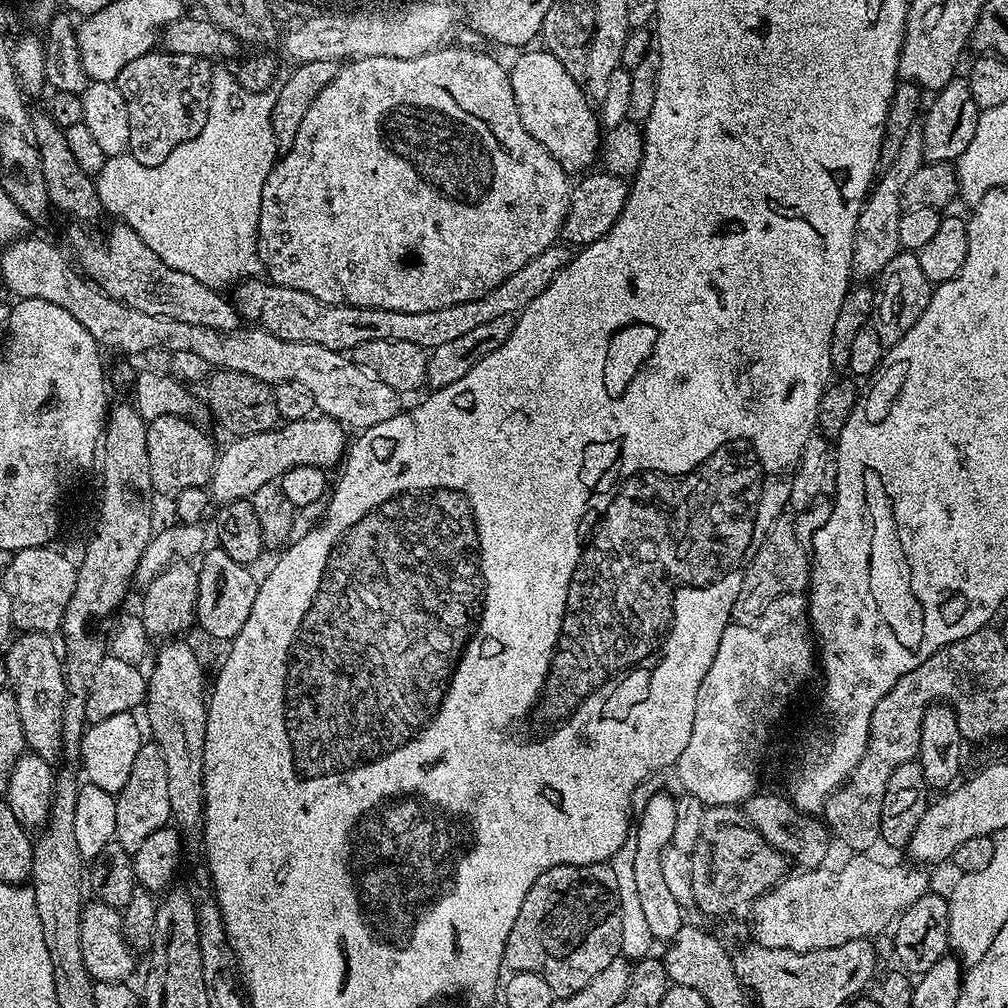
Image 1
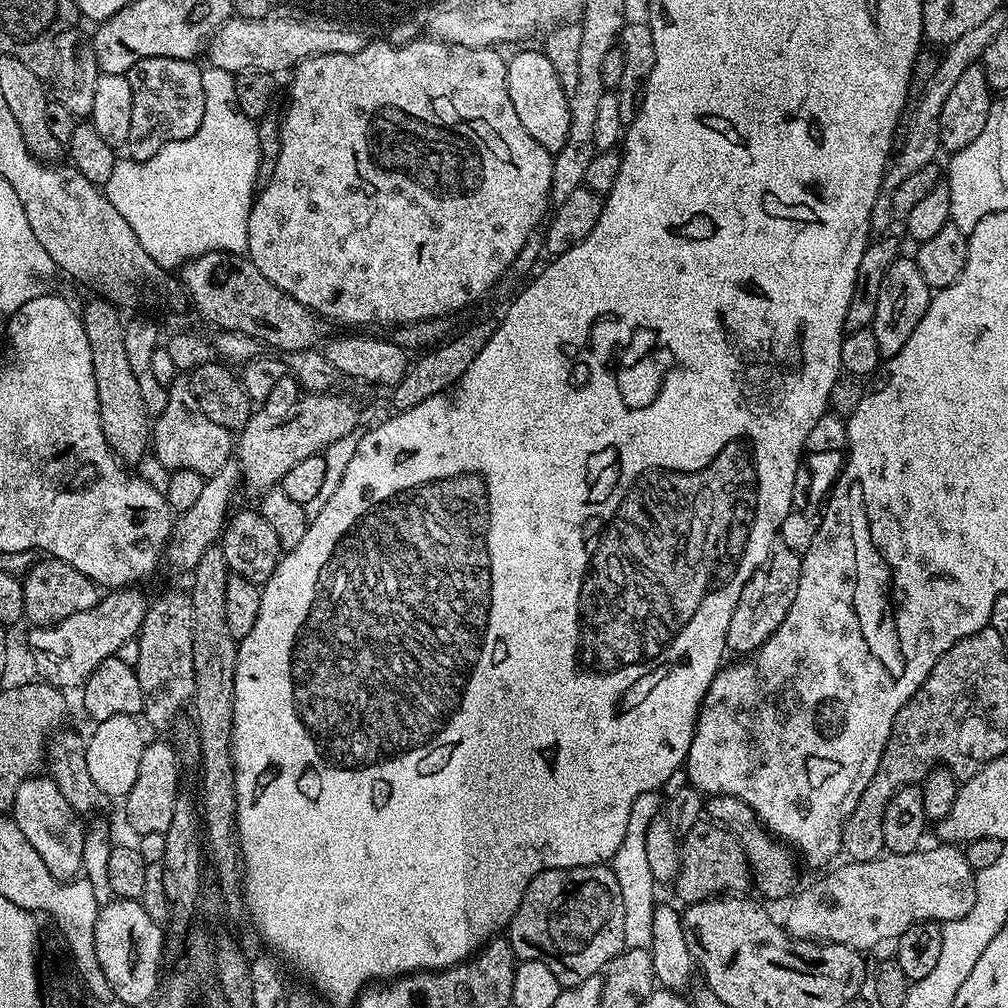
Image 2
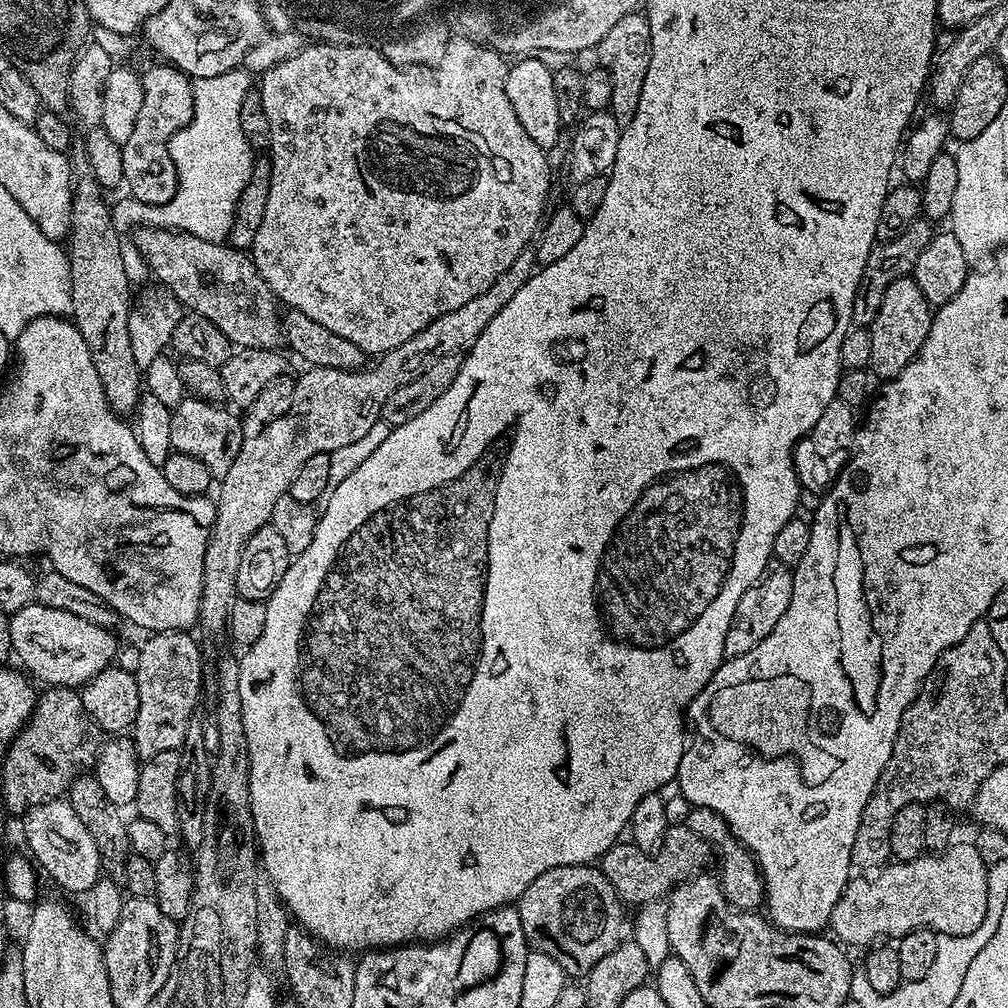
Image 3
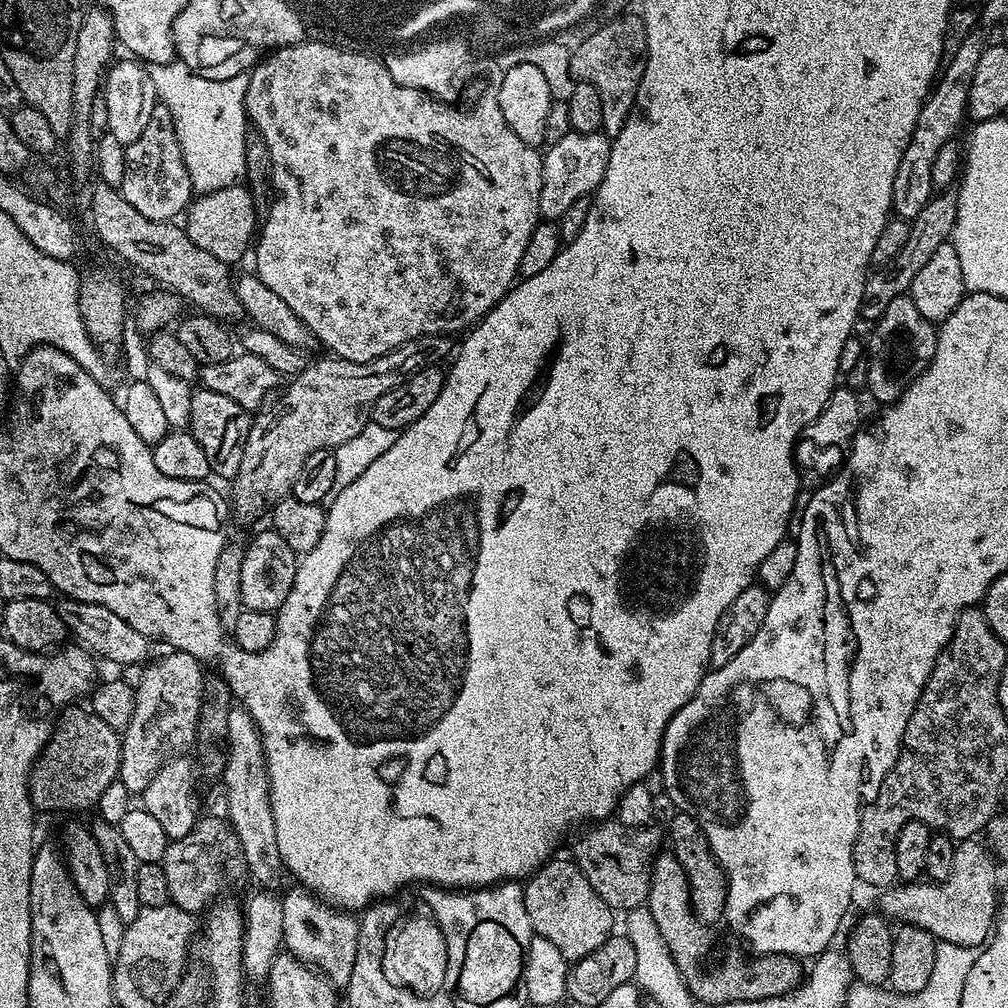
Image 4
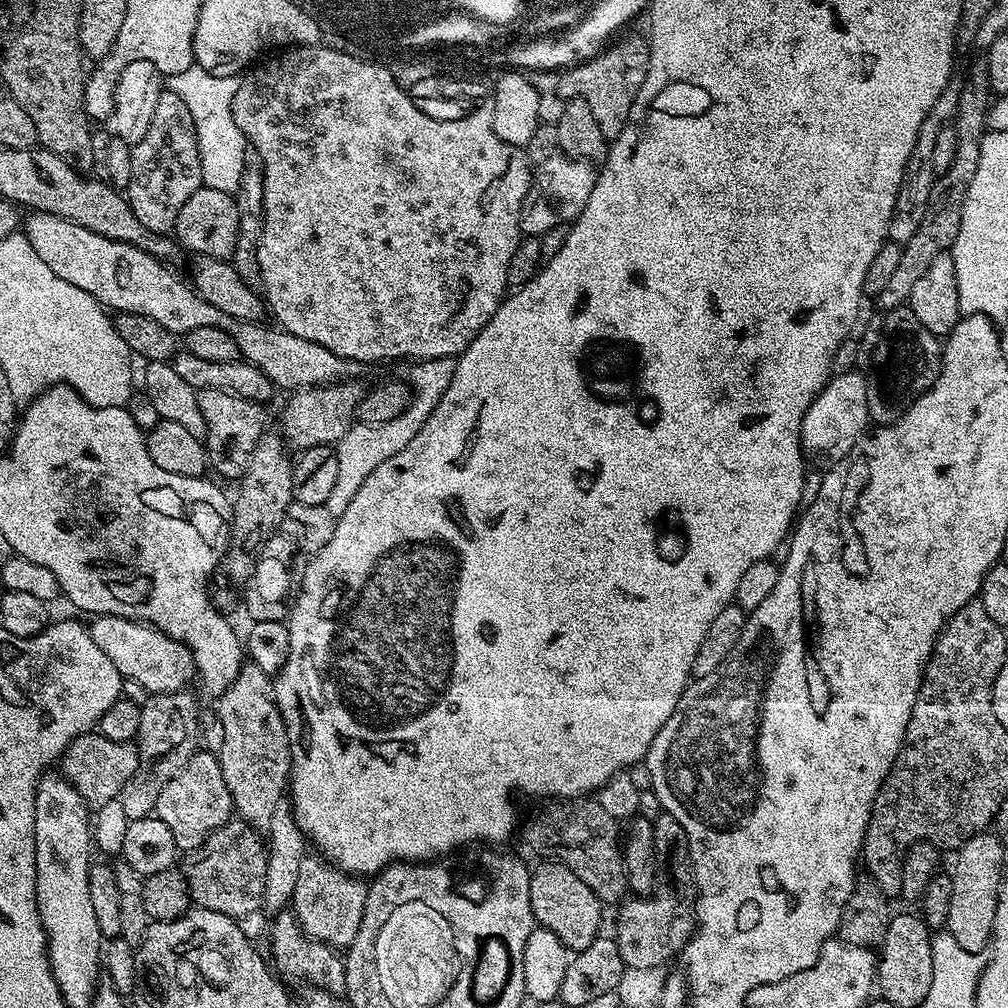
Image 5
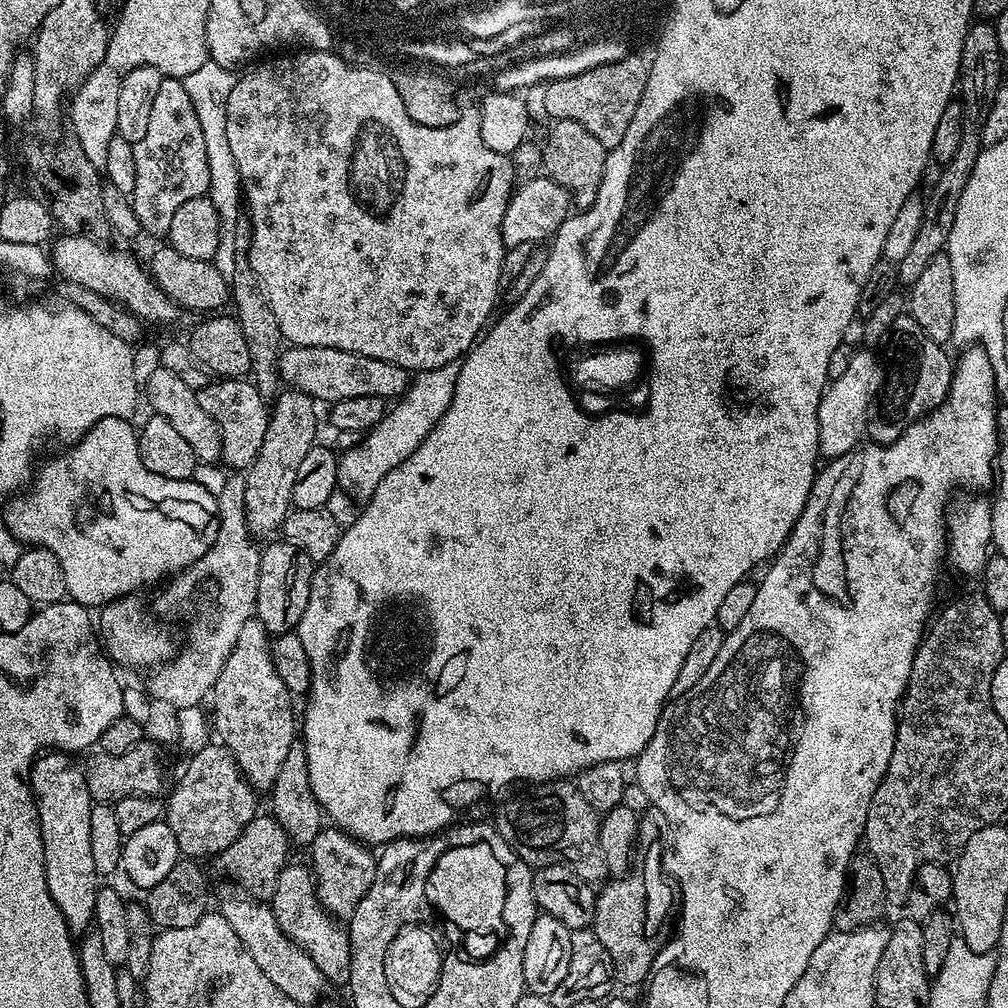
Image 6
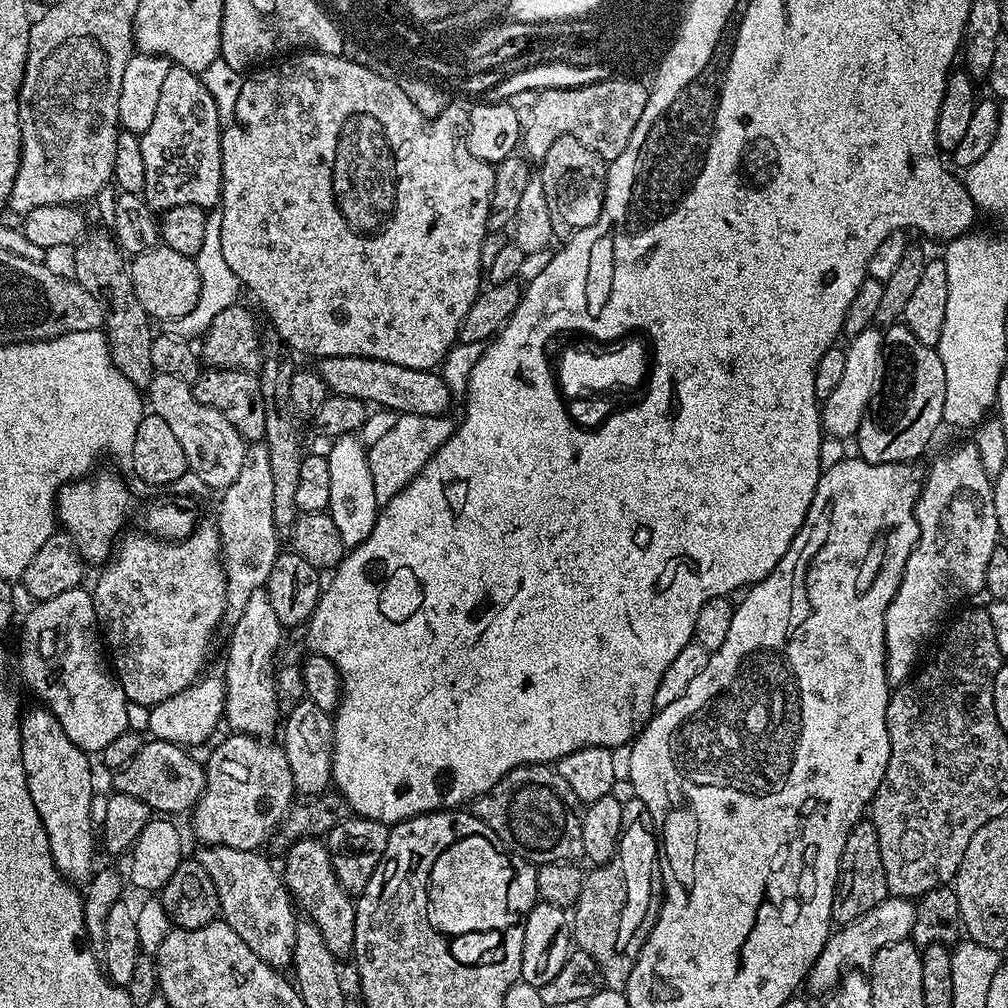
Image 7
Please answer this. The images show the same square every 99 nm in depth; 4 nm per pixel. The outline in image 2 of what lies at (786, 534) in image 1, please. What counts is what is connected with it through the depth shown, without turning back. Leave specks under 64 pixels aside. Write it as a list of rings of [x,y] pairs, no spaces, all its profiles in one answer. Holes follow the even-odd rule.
[[[779,542],[773,544],[764,567],[749,578],[746,586],[742,586],[742,594],[738,594],[738,606],[734,606],[734,614],[730,614],[730,630],[726,630],[729,653],[755,653],[778,630],[794,602],[794,594],[798,594],[801,559],[801,553]]]

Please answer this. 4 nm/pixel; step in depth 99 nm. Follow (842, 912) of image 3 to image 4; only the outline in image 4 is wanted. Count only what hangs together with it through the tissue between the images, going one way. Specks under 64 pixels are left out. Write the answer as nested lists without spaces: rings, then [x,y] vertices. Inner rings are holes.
[[[979,839],[956,844],[954,870],[950,878],[939,882],[900,882],[883,893],[884,908],[893,921],[916,924],[945,944],[976,948],[989,939],[996,923],[998,887],[997,861]]]

